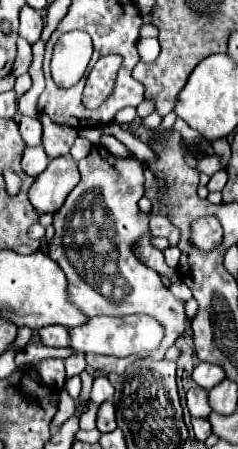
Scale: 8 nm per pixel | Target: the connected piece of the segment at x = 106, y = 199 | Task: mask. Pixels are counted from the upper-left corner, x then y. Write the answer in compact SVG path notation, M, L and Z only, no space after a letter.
M92 148L90 154L78 162L80 182L68 194L64 206L54 212L54 238L48 242L48 256L64 270L68 278L70 300L86 316L126 316L126 314L150 314L164 328L166 338L162 346L152 352L152 356L142 356L150 360L162 360L164 352L184 334L188 318L184 314L184 302L178 300L160 280L160 274L144 266L134 254L132 244L148 232L148 214L138 208L138 200L144 196L144 166L140 160L120 160L116 156L102 156L100 148Z

